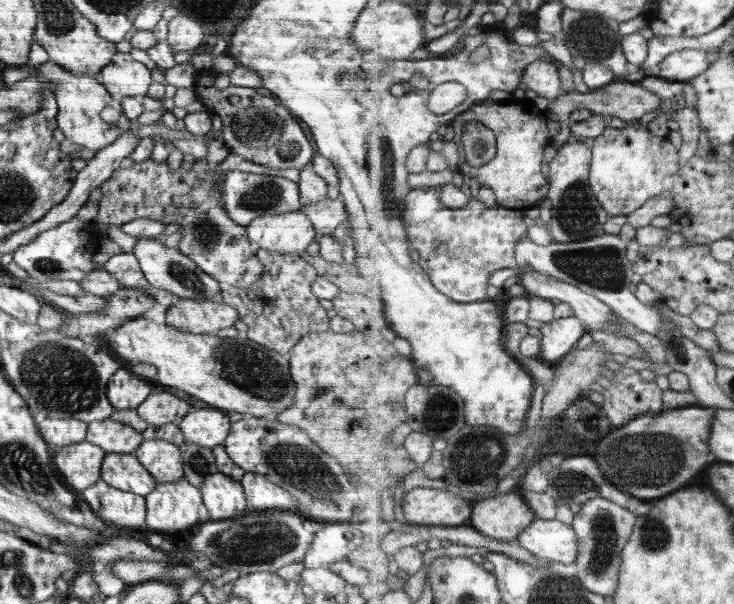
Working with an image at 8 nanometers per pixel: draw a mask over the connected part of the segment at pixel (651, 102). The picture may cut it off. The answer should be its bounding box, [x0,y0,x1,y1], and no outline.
[550,80,666,150]

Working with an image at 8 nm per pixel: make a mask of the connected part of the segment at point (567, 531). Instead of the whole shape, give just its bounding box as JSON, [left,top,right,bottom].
[520,518,581,563]

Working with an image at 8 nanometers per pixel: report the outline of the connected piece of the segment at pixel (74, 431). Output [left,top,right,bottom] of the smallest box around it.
[37,418,87,449]

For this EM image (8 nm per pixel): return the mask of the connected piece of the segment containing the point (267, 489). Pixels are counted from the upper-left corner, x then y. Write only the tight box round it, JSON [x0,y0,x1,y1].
[239,472,298,512]

